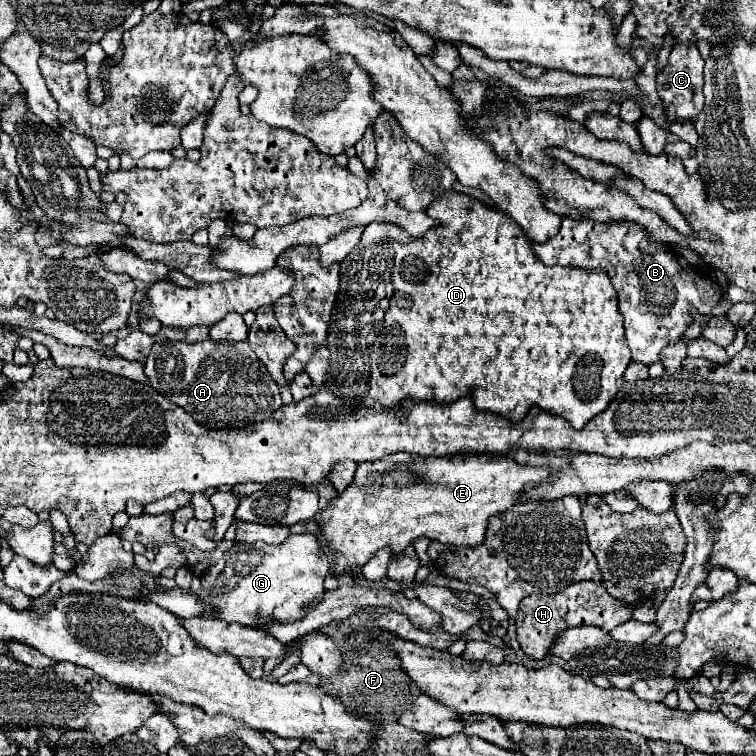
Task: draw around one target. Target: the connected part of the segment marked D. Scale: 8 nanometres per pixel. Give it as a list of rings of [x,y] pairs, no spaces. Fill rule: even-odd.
[[[448,190],[442,198],[438,198],[428,210],[432,218],[440,218],[440,226],[434,230],[428,230],[420,238],[408,238],[406,232],[398,230],[394,224],[370,224],[364,228],[364,234],[360,242],[354,246],[354,250],[340,262],[340,288],[338,298],[330,316],[330,328],[326,346],[330,350],[330,366],[326,370],[324,386],[334,392],[338,398],[358,398],[362,406],[372,408],[376,402],[386,408],[386,412],[394,412],[392,408],[398,408],[398,402],[402,402],[406,396],[414,402],[454,402],[458,398],[464,398],[472,394],[474,406],[484,412],[500,414],[502,418],[510,422],[522,422],[528,414],[528,410],[536,404],[540,410],[546,410],[554,416],[562,416],[564,420],[574,426],[574,430],[582,430],[586,422],[590,422],[594,416],[604,412],[608,404],[614,400],[614,396],[620,392],[624,380],[624,370],[632,362],[630,348],[624,340],[624,326],[622,326],[622,314],[618,312],[618,298],[616,290],[610,286],[610,278],[602,270],[582,270],[582,268],[562,268],[562,266],[544,266],[532,252],[530,242],[526,234],[522,234],[522,228],[506,214],[498,210],[490,210],[482,202],[460,194],[456,190]],[[578,366],[578,392],[572,382],[574,370]]]

